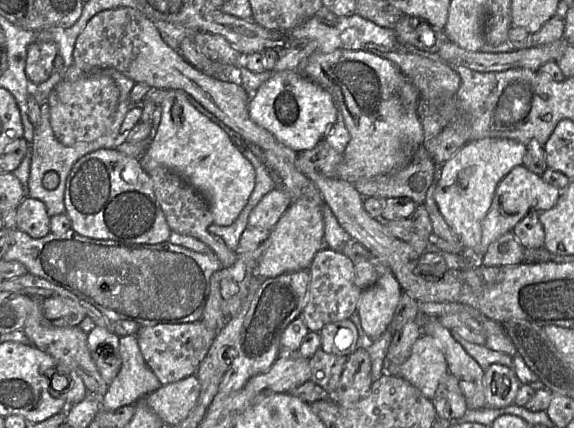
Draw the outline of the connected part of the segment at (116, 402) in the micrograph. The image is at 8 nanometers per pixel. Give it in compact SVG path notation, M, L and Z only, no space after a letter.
M136 335L120 337L119 350L122 358L120 371L101 397L101 408L107 411L132 405L161 386L140 351Z

